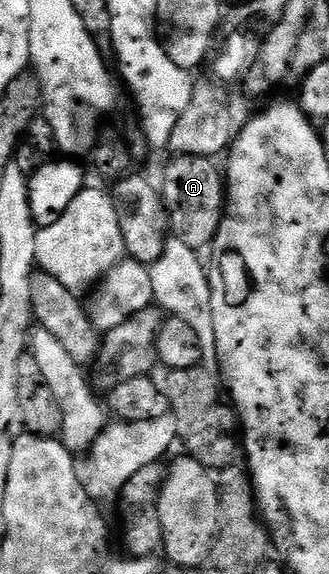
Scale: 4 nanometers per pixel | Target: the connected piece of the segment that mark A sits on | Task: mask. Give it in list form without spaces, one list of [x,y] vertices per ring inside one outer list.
[[[178,155],[170,158],[172,161],[163,169],[163,185],[161,192],[163,201],[167,204],[167,212],[171,215],[171,233],[181,243],[203,251],[214,242],[217,231],[223,222],[225,212],[225,177],[215,166],[210,157],[194,157],[193,155]]]

